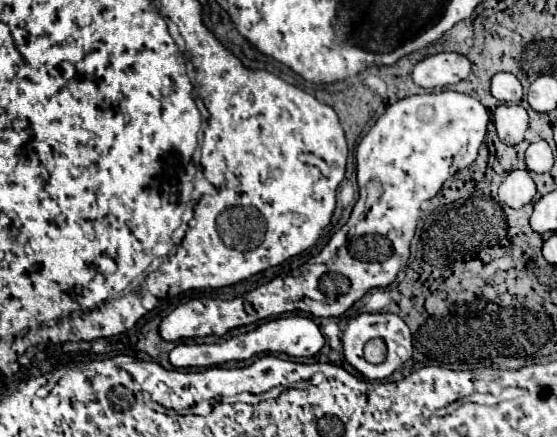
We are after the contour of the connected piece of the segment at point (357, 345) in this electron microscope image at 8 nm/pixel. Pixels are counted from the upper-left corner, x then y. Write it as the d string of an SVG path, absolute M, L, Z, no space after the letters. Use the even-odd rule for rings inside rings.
M363 313L363 315L357 315L355 319L351 319L343 331L343 337L341 337L341 343L343 343L343 355L345 355L345 361L355 369L359 371L365 379L369 381L381 381L381 379L387 379L391 373L395 373L407 359L411 359L411 353L413 353L413 337L411 337L411 331L409 327L405 325L405 321L399 317L399 315L393 315L393 313ZM373 337L381 337L385 339L387 343L387 359L385 363L381 365L371 365L363 359L363 345L373 339Z

